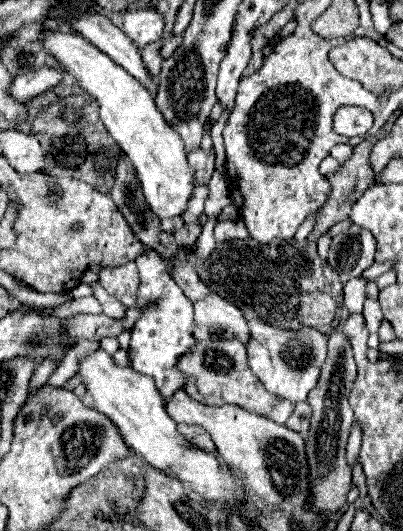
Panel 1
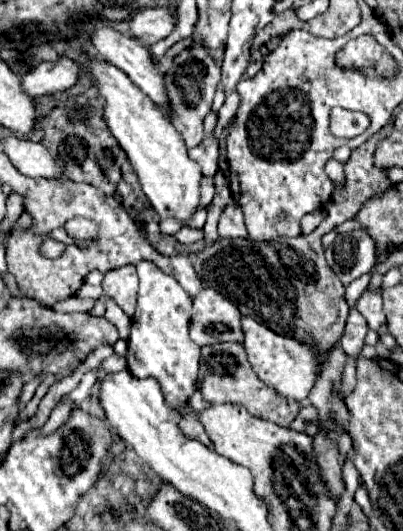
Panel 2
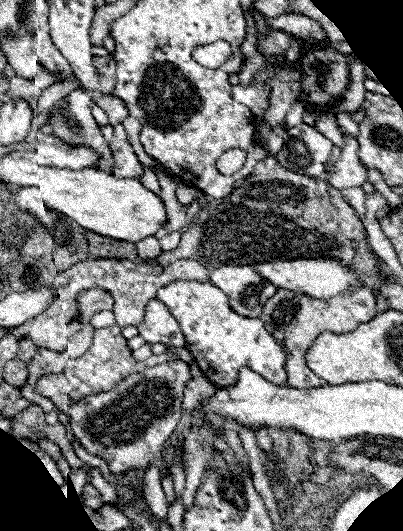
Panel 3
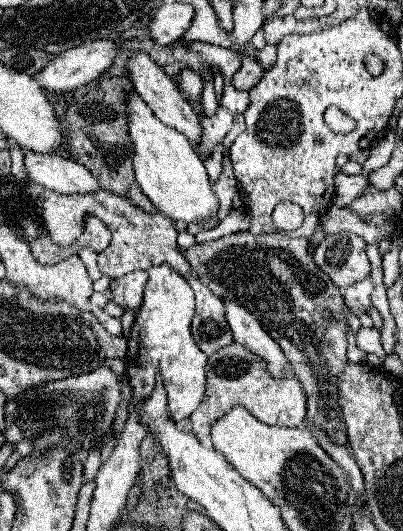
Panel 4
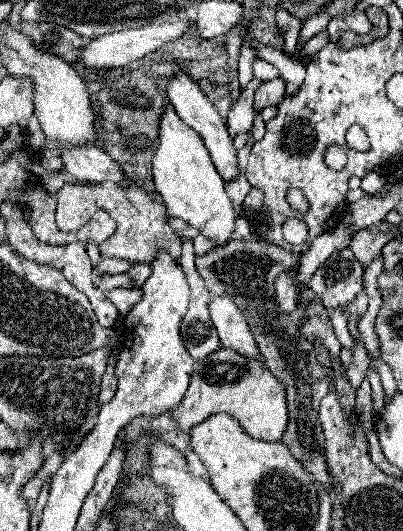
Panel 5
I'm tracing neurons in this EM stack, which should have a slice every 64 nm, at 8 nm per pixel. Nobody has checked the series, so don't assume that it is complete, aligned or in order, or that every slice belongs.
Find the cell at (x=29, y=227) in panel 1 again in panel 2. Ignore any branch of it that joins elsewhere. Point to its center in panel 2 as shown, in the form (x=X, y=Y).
(x=51, y=202)

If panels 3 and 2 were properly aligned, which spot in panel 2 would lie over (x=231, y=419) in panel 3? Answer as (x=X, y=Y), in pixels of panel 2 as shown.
(x=116, y=410)

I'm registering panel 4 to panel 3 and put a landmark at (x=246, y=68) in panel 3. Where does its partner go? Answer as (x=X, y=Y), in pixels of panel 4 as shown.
(x=359, y=156)

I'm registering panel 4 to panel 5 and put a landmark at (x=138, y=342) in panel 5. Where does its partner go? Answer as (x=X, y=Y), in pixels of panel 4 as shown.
(x=150, y=351)

